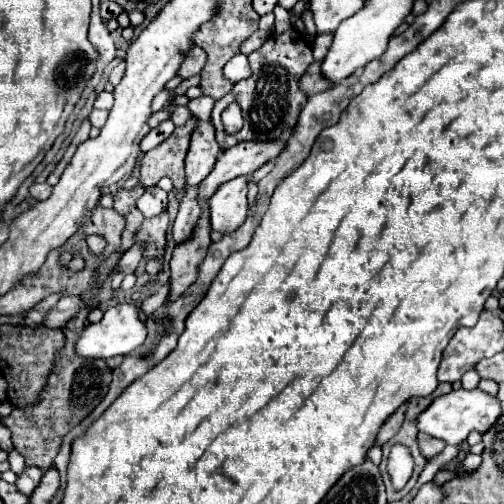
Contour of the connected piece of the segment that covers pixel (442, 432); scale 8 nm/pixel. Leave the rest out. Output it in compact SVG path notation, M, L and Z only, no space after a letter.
M460 388L460 390L452 390L446 396L436 398L418 416L418 430L444 440L446 444L462 444L472 430L484 434L488 428L492 428L492 424L496 424L500 414L502 414L502 408L500 408L500 400L496 396L482 392L480 388L474 388L474 390Z

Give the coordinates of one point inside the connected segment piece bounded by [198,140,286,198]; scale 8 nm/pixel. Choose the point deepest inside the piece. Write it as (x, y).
(241, 160)

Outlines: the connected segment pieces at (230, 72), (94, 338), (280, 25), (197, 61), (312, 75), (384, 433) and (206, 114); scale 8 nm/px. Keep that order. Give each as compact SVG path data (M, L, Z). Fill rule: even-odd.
M238 54L234 56L226 66L224 66L224 76L230 80L230 82L240 82L248 76L252 76L250 68L248 68L248 58L244 54Z
M118 304L104 312L102 320L96 324L88 324L76 342L76 352L82 358L112 358L112 356L126 356L132 350L140 348L146 340L146 326L138 318L138 308L132 304Z
M280 6L274 8L274 16L276 16L276 22L274 22L274 34L282 34L282 32L288 32L292 28L290 24L290 14L286 10L282 10Z
M194 46L192 52L188 52L188 60L184 60L184 64L180 64L178 76L188 80L188 78L200 74L200 70L204 68L204 62L206 62L206 52L202 48Z
M314 62L314 64L308 68L308 72L300 78L300 88L302 88L308 96L332 88L332 84L328 84L328 80L324 80L324 78L320 76L320 62Z
M400 406L388 420L386 420L386 424L380 428L380 432L378 432L378 440L376 440L376 444L378 446L382 446L386 440L390 440L398 430L400 430L400 426L402 426L402 422L404 422L404 414L406 414L406 406Z
M208 96L194 98L194 100L188 102L188 108L190 108L190 112L192 112L196 118L210 122L210 114L212 114L212 108L214 108L214 100L208 98Z

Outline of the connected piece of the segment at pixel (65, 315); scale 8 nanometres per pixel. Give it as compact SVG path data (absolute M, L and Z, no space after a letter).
M62 296L56 306L44 316L44 326L48 328L62 328L72 316L76 316L76 310L80 308L78 296Z

